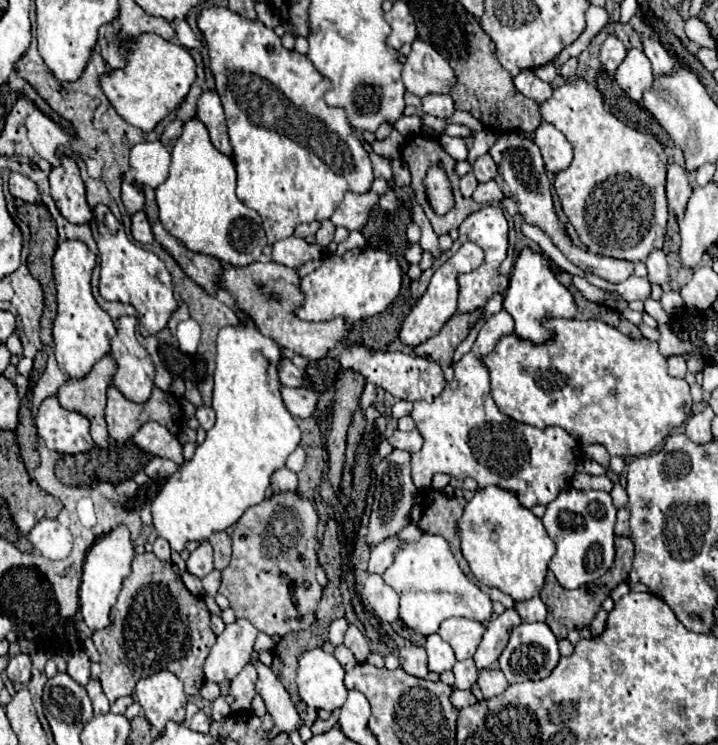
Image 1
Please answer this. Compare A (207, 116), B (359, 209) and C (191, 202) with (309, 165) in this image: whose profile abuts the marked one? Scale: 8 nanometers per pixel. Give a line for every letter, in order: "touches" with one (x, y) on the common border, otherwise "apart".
A: touches (225, 121)
B: touches (343, 197)
C: touches (246, 204)

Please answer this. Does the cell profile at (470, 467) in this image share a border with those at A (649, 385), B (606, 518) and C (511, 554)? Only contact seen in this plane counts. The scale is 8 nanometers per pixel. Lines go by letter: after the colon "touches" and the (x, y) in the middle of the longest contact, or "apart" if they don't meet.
A: touches (507, 414)
B: touches (558, 494)
C: touches (508, 490)

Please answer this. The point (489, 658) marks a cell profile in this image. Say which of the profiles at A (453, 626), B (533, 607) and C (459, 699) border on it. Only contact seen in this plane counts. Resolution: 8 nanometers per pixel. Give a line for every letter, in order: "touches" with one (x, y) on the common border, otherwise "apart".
A: touches (480, 642)
B: touches (518, 614)
C: apart

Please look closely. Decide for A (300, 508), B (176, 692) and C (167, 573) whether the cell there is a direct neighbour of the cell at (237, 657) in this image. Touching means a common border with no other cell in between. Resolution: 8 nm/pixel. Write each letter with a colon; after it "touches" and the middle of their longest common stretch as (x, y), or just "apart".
A: touches (249, 622)
B: apart
C: touches (207, 656)

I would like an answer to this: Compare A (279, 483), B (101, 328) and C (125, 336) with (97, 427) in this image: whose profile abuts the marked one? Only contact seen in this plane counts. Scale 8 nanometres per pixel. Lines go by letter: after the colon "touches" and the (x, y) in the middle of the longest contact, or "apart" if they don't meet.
A: apart
B: touches (90, 368)
C: touches (116, 366)

